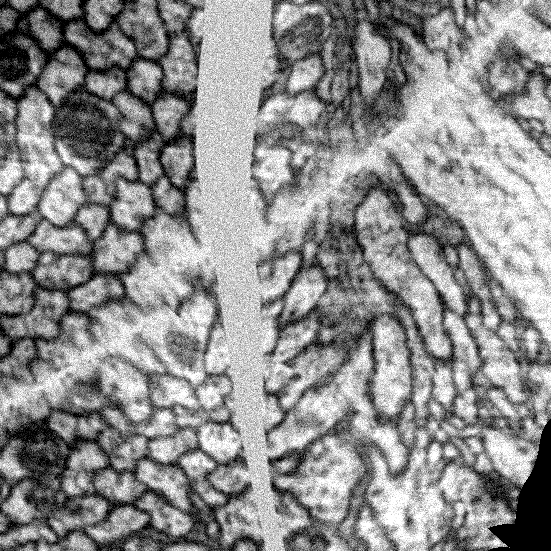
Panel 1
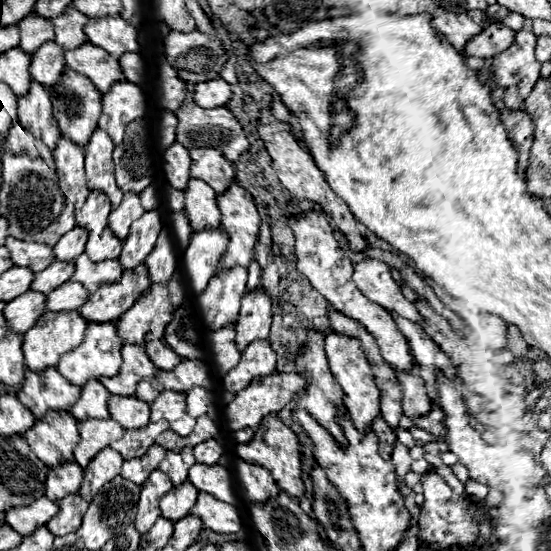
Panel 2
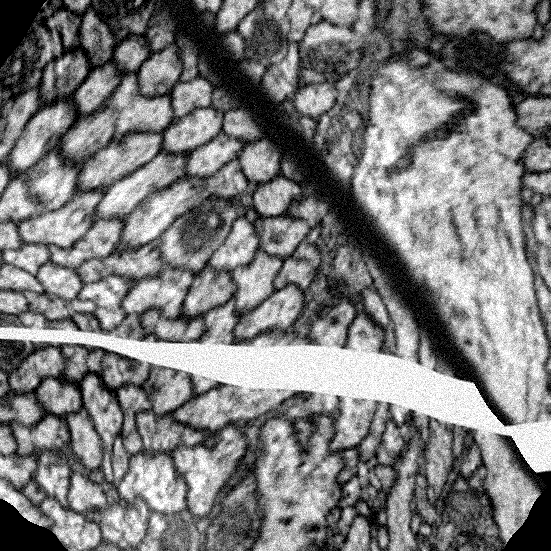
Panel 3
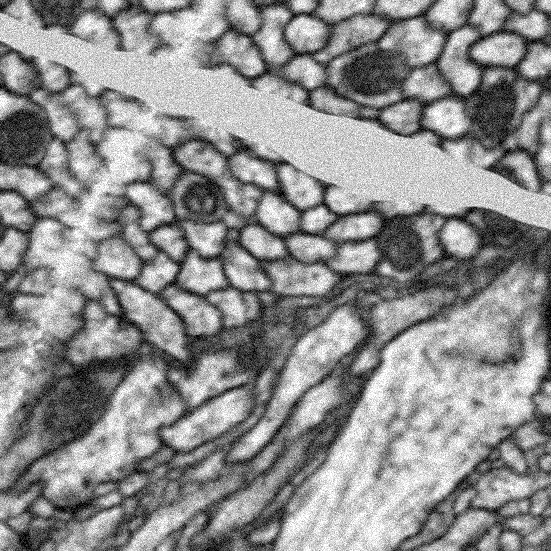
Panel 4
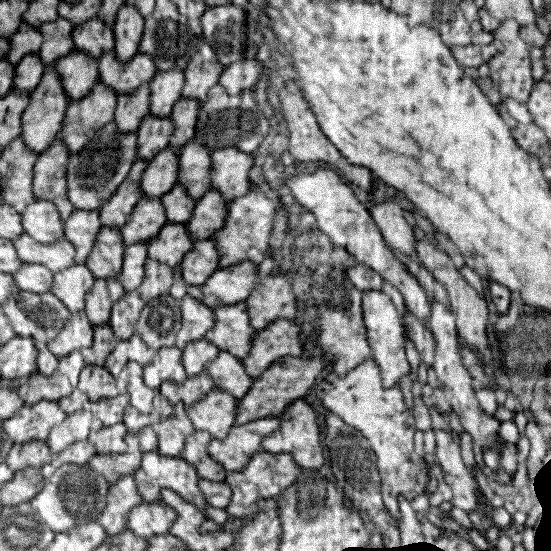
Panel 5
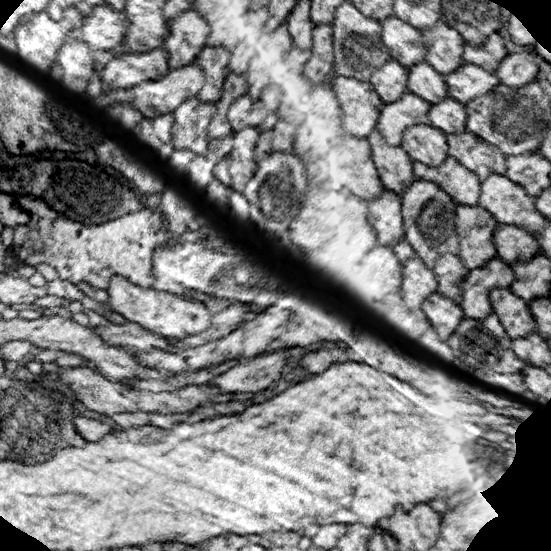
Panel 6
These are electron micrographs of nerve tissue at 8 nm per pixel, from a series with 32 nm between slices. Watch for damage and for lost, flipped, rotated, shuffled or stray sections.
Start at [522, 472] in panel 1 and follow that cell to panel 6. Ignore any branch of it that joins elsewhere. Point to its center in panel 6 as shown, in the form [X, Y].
[45, 332]

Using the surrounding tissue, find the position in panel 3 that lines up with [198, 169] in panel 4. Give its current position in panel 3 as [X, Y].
[168, 220]

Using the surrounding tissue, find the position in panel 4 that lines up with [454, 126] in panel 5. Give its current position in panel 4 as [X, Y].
[437, 447]

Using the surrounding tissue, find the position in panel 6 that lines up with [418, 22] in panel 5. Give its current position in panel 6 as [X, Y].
[393, 514]

